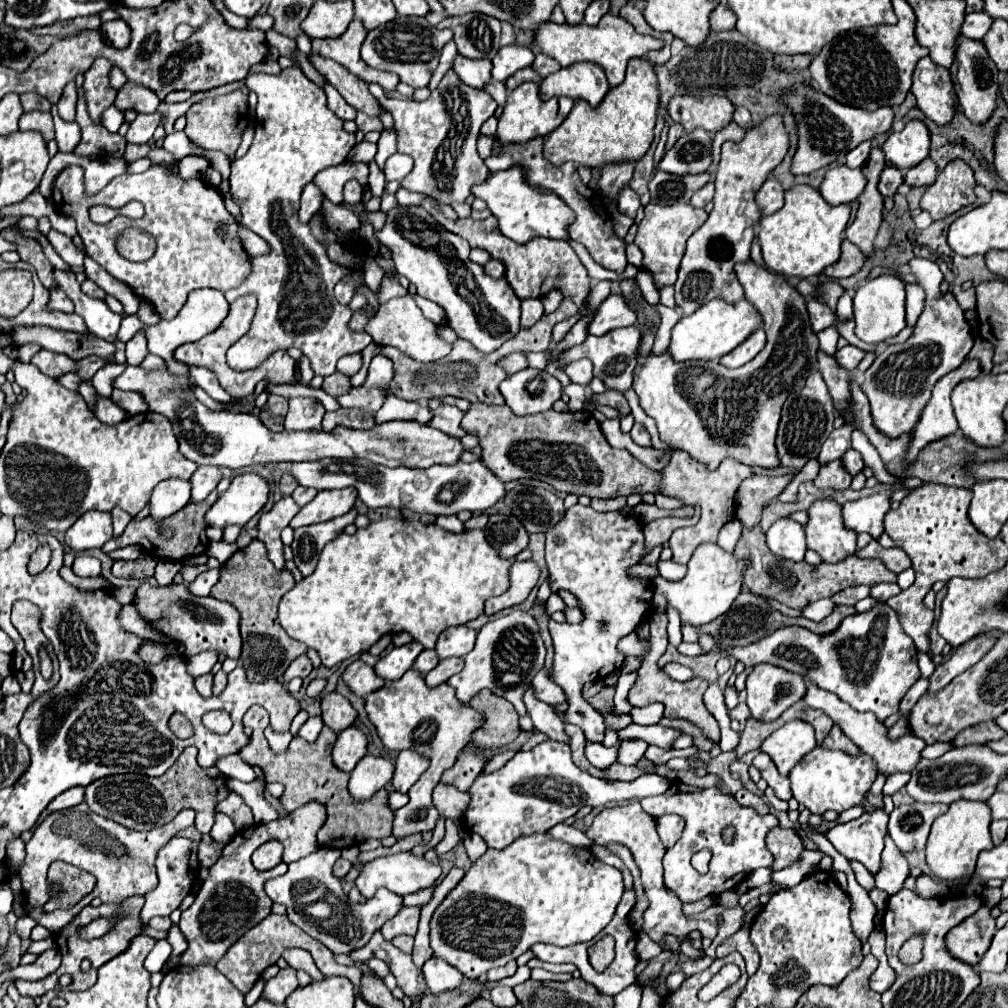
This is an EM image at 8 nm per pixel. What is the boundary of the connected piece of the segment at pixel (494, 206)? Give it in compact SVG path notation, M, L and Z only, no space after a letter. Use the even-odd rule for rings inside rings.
M509 168L491 174L485 184L473 188L473 194L487 202L487 208L499 222L501 234L517 244L527 244L533 238L553 238L565 242L569 240L567 228L573 224L573 210L555 194L541 194L539 190L531 188L523 178L521 168Z

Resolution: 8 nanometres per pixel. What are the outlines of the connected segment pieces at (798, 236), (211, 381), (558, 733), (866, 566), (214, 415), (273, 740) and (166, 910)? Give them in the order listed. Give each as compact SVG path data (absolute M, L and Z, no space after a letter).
M795 186L785 192L785 206L771 214L761 218L761 230L757 234L763 250L763 260L769 270L783 274L783 276L797 276L797 278L809 278L809 276L819 276L827 266L835 264L841 256L841 232L847 226L851 214L851 206L841 204L841 206L831 206L823 200L823 196L813 190L811 186Z
M189 366L189 374L191 374L193 382L195 382L199 388L203 388L213 400L217 400L217 402L229 402L229 404L235 404L235 406L241 404L241 402L239 402L241 398L233 398L233 396L229 396L229 394L221 388L217 376L215 376L211 370L207 370L207 368L203 368L203 366Z
M529 688L529 692L525 692L525 706L527 706L527 714L531 716L537 732L547 734L551 740L569 744L569 736L565 734L565 726L563 726L561 718L555 714L555 710L549 704L539 702L533 696L533 688Z
M759 526L745 528L741 532L741 538L735 546L735 556L743 558L747 556L751 560L751 566L745 572L743 584L753 592L755 596L763 598L773 598L793 610L803 610L807 604L821 600L821 598L831 598L833 594L849 588L849 586L859 586L859 584L877 584L877 582L895 582L897 574L893 574L881 560L861 560L855 554L847 556L845 560L839 560L835 564L819 564L811 566L805 560L801 562L791 562L791 560L781 560L775 558L765 542L765 534L761 532Z
M127 366L121 376L113 380L113 388L125 392L139 392L149 406L149 412L163 414L171 424L179 440L179 450L185 458L193 460L197 466L211 464L219 468L245 468L267 462L315 462L323 458L349 460L365 458L373 464L383 464L389 468L429 468L433 464L455 464L463 446L457 438L445 436L425 424L415 422L385 422L371 430L351 430L335 428L335 432L271 432L263 426L259 416L241 412L211 412L201 404L191 392L191 378L177 376L167 370L147 372L141 366Z
M267 726L267 728L265 728L265 738L267 738L267 742L269 742L269 746L271 746L271 750L273 750L273 752L285 752L293 736L291 736L289 732L279 736L271 726Z
M171 838L159 852L157 852L157 876L159 876L159 884L153 892L149 892L145 898L145 906L141 910L141 920L145 920L145 924L149 922L149 918L153 916L169 916L179 904L181 900L191 894L193 884L197 882L197 874L199 874L199 860L197 860L197 846L199 842L187 840L187 838Z

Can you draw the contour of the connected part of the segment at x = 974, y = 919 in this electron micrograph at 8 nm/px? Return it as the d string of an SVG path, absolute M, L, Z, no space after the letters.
M983 906L973 916L965 918L957 928L953 928L945 938L945 944L955 958L967 962L969 966L977 966L985 956L995 930L995 918L991 916L991 910Z

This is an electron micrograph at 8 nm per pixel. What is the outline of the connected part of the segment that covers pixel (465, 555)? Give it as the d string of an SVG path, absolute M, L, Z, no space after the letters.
M383 518L371 522L367 528L359 528L353 536L339 534L331 540L323 548L315 572L283 596L279 622L293 640L317 650L327 668L367 652L385 634L407 632L425 648L435 648L445 628L475 620L483 614L487 598L499 596L509 588L509 568L511 562L499 556L479 528L455 534L437 524Z

